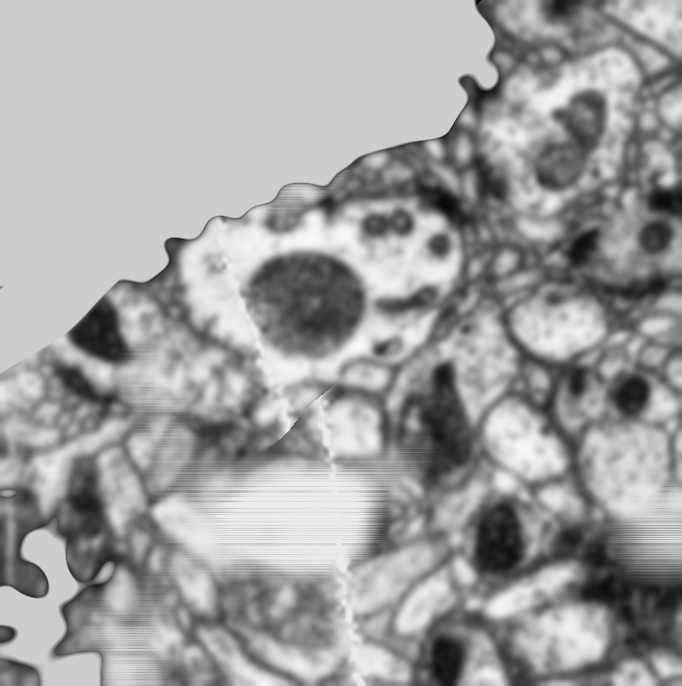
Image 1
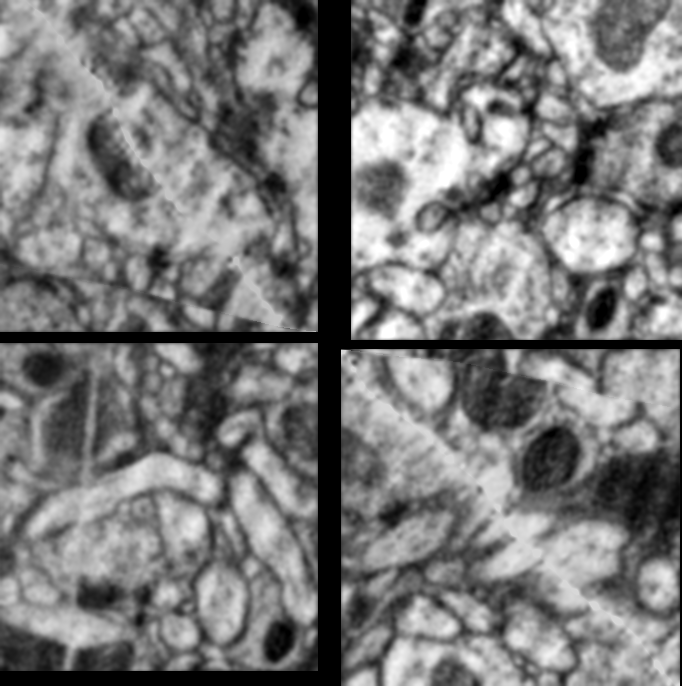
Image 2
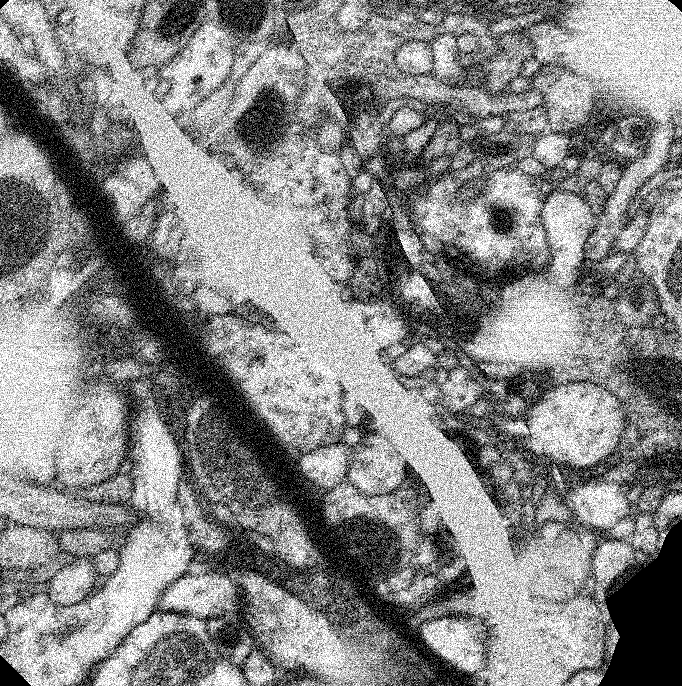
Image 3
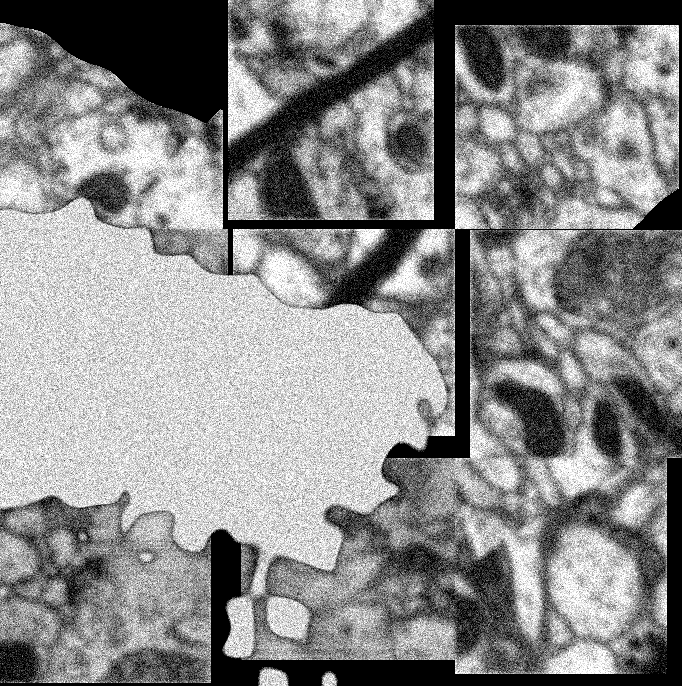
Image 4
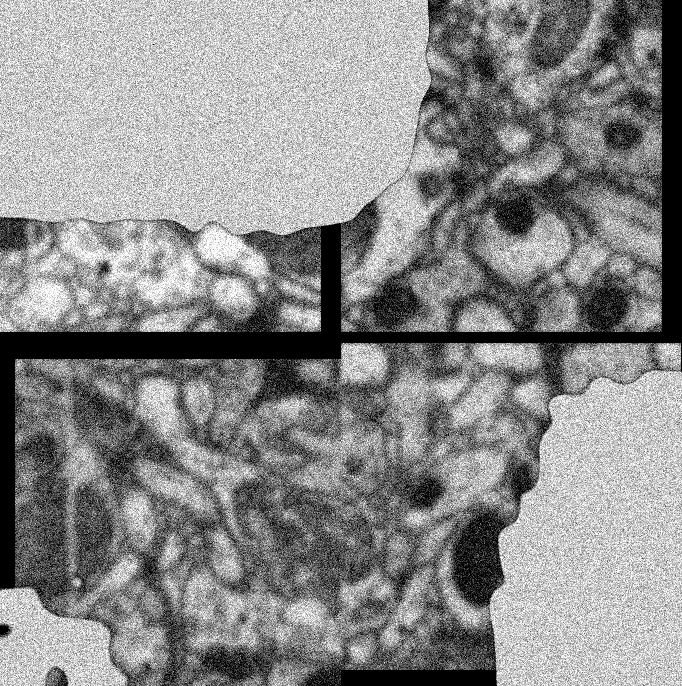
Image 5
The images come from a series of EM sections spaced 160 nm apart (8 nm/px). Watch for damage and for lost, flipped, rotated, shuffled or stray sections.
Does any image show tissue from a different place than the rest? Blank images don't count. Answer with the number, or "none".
none

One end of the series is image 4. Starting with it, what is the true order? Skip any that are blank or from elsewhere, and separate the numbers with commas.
4, 5, 1, 2, 3

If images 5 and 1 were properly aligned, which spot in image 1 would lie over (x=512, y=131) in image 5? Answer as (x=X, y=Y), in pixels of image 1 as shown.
(x=527, y=246)

